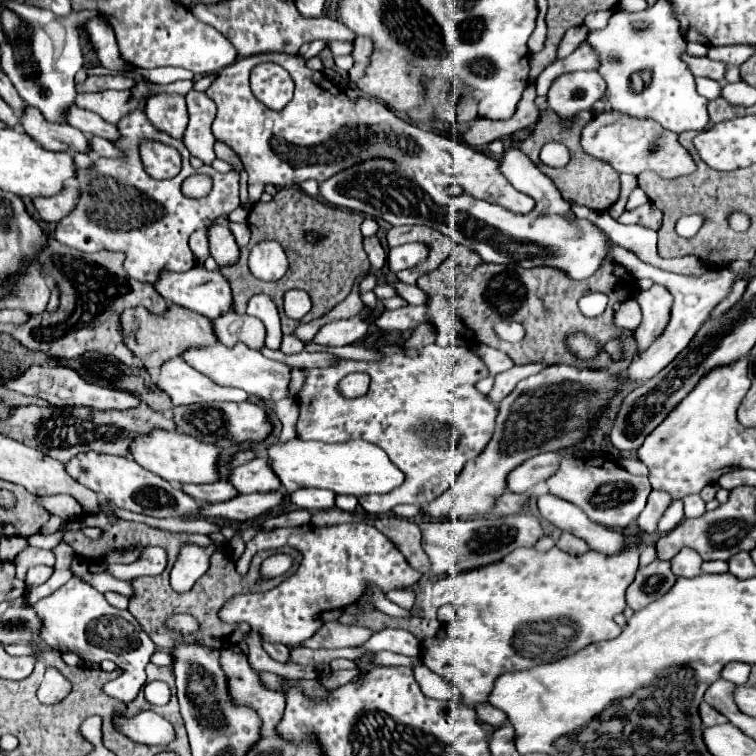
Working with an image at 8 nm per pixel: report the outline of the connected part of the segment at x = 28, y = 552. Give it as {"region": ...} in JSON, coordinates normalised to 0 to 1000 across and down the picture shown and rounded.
{"region":[[[34,724],[32,729],[26,729],[19,739],[21,747],[21,763],[32,766],[34,753],[42,747],[71,747],[71,731],[61,729],[61,726],[48,726],[48,724]]]}

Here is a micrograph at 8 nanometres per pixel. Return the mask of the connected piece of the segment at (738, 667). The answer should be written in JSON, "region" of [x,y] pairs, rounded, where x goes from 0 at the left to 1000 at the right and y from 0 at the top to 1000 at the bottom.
{"region":[[[966,877],[960,880],[960,885],[955,888],[955,896],[963,901],[971,901],[974,906],[984,906],[989,901],[992,893],[992,880],[989,877]]]}

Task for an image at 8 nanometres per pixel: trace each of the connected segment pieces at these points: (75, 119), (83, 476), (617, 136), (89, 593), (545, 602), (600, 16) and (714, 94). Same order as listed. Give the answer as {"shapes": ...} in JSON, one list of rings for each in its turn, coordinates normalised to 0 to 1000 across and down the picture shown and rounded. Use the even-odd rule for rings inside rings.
{"shapes":[[[[95,139],[90,149],[90,163],[101,171],[108,171],[116,181],[135,181],[143,187],[153,187],[153,192],[164,200],[161,210],[130,210],[124,221],[106,224],[103,239],[108,250],[108,261],[103,269],[103,276],[93,282],[93,287],[85,287],[77,295],[77,303],[71,313],[108,335],[127,335],[135,329],[143,332],[164,332],[167,335],[167,361],[188,374],[204,374],[209,372],[214,358],[241,361],[246,356],[254,356],[259,351],[257,337],[249,327],[249,313],[267,300],[270,290],[288,290],[315,274],[315,250],[317,250],[317,234],[312,226],[304,229],[288,229],[280,221],[270,218],[265,224],[254,224],[249,216],[249,197],[241,187],[230,187],[228,181],[220,181],[220,176],[209,176],[196,160],[190,149],[175,149],[172,155],[164,155],[156,168],[135,160],[127,149],[103,144]],[[190,184],[220,189],[241,205],[241,226],[217,239],[204,237],[190,226],[188,210],[185,210],[185,189]],[[251,231],[275,231],[280,237],[280,250],[272,261],[251,263],[241,255],[241,242]]],[[[108,599],[108,604],[98,604],[98,610],[87,612],[87,623],[108,642],[132,652],[138,660],[151,665],[159,673],[169,673],[177,679],[198,681],[198,684],[246,684],[262,681],[265,665],[249,657],[238,642],[217,636],[214,631],[193,623],[172,604],[151,604],[138,599]]],[[[820,147],[791,149],[770,173],[770,194],[778,205],[810,218],[815,229],[847,231],[849,226],[868,226],[878,237],[894,237],[921,226],[918,210],[897,189],[892,173],[878,171],[865,157],[844,157]]],[[[101,761],[69,787],[53,792],[45,806],[58,821],[56,848],[63,856],[98,858],[114,877],[132,877],[138,872],[146,872],[164,885],[156,902],[143,902],[136,907],[143,922],[151,922],[161,930],[172,930],[183,919],[183,914],[194,902],[190,882],[206,861],[206,853],[198,840],[188,835],[185,824],[175,816],[172,808],[148,803],[132,782],[127,782],[119,771],[108,769]]],[[[844,705],[831,708],[828,724],[815,734],[799,734],[783,726],[772,734],[751,734],[738,724],[725,729],[685,724],[659,745],[577,769],[571,783],[586,792],[586,800],[578,810],[583,829],[574,843],[558,848],[556,853],[561,880],[593,898],[608,914],[614,933],[627,935],[630,930],[646,925],[656,896],[664,890],[730,877],[759,866],[780,851],[817,843],[823,832],[812,824],[812,813],[823,811],[828,803],[828,779],[844,755],[847,724],[849,716]]],[[[791,15],[791,17],[780,17],[780,20],[775,22],[772,33],[775,33],[780,41],[796,38],[796,36],[802,36],[802,30],[804,30],[804,25],[807,25],[810,17],[812,17],[812,15]]],[[[921,102],[921,118],[929,128],[934,131],[950,131],[955,123],[955,110],[944,107],[944,104],[934,104],[934,102]]]]}

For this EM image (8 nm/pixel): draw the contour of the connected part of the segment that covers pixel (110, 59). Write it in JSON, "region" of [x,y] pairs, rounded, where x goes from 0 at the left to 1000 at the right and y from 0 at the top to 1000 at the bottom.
{"region":[[[127,22],[127,25],[116,28],[114,36],[119,38],[119,49],[124,54],[124,67],[130,73],[132,86],[146,91],[146,94],[167,91],[167,81],[161,81],[161,75],[159,75],[151,41],[138,28],[138,22]]]}

